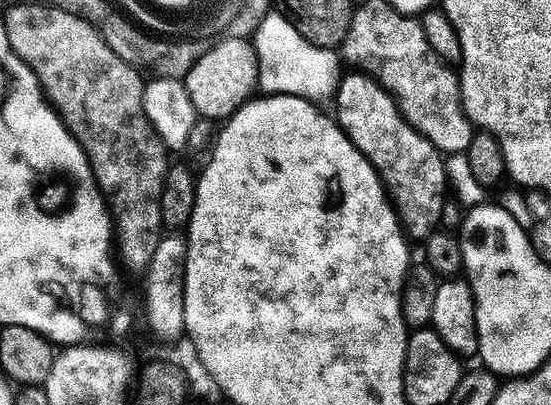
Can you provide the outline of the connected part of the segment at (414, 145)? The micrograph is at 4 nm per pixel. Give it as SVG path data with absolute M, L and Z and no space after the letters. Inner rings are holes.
M361 71L347 72L339 79L333 98L333 116L353 147L357 147L357 151L361 151L379 172L404 234L411 239L425 239L436 232L445 204L443 196L447 197L449 193L444 154L402 117L395 98L376 81Z

